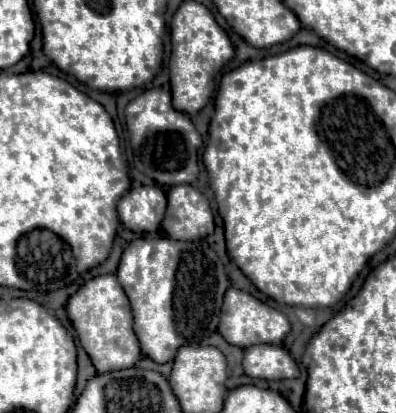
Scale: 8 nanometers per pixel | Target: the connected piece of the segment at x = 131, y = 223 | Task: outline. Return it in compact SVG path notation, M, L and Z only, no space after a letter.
M160 187L130 189L118 201L122 225L136 233L156 233L166 211L166 195Z

